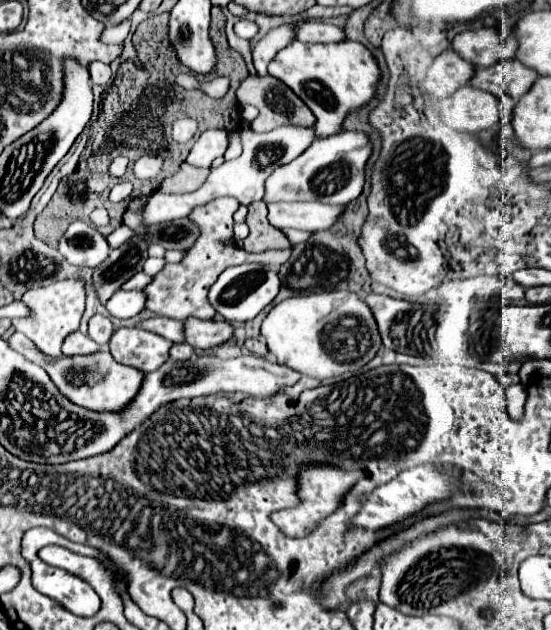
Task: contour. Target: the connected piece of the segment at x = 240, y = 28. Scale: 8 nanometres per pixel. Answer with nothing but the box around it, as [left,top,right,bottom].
[235,19,259,41]

